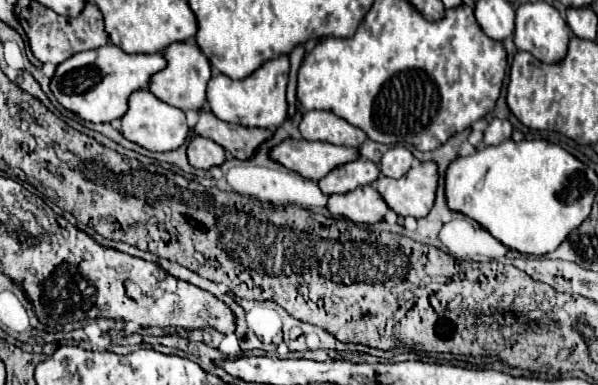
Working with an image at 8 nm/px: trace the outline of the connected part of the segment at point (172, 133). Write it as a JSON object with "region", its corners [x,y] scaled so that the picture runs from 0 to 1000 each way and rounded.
{"region":[[[232,231],[216,252],[216,283],[202,304],[202,351],[219,371],[229,371],[249,392],[289,392],[303,382],[316,351],[309,294],[273,262],[266,262],[253,236]]]}

